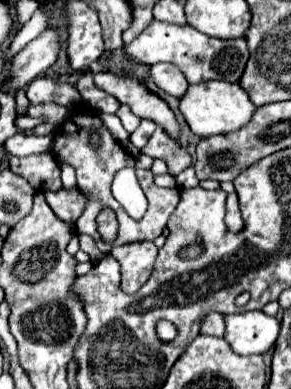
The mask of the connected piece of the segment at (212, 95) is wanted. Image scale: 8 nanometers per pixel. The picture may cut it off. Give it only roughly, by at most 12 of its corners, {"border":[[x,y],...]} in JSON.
{"border":[[190,84],[178,108],[200,138],[234,132],[256,106],[240,84]]}

